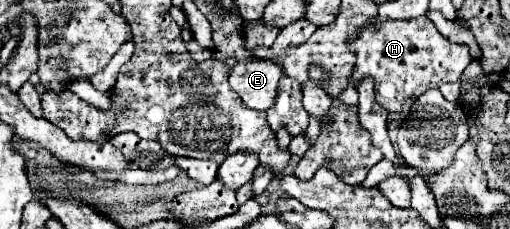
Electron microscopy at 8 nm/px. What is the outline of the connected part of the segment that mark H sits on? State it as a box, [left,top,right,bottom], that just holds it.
[348,16,472,112]

